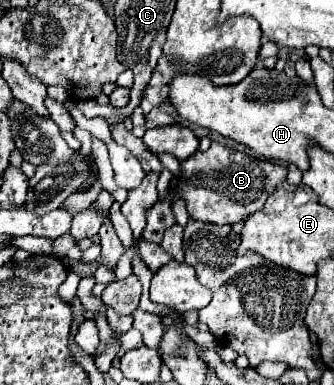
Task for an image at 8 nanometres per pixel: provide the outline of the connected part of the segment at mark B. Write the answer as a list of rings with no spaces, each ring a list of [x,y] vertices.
[[[212,143],[208,151],[196,151],[186,161],[180,161],[180,185],[170,187],[166,197],[160,197],[146,213],[146,229],[142,239],[150,243],[162,241],[162,231],[176,223],[172,215],[172,201],[182,199],[186,203],[188,215],[194,221],[232,225],[246,221],[246,217],[262,209],[264,201],[274,193],[274,189],[286,179],[286,167],[250,157],[242,151],[232,151],[220,143]]]

